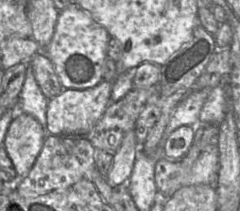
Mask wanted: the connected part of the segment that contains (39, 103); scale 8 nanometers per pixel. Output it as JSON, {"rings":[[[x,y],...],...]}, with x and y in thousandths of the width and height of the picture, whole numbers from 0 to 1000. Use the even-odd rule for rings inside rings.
{"rings":[[[121,322],[79,445],[71,517],[92,536],[138,550],[188,611],[192,649],[200,645],[192,573],[200,474],[175,441]]]}

